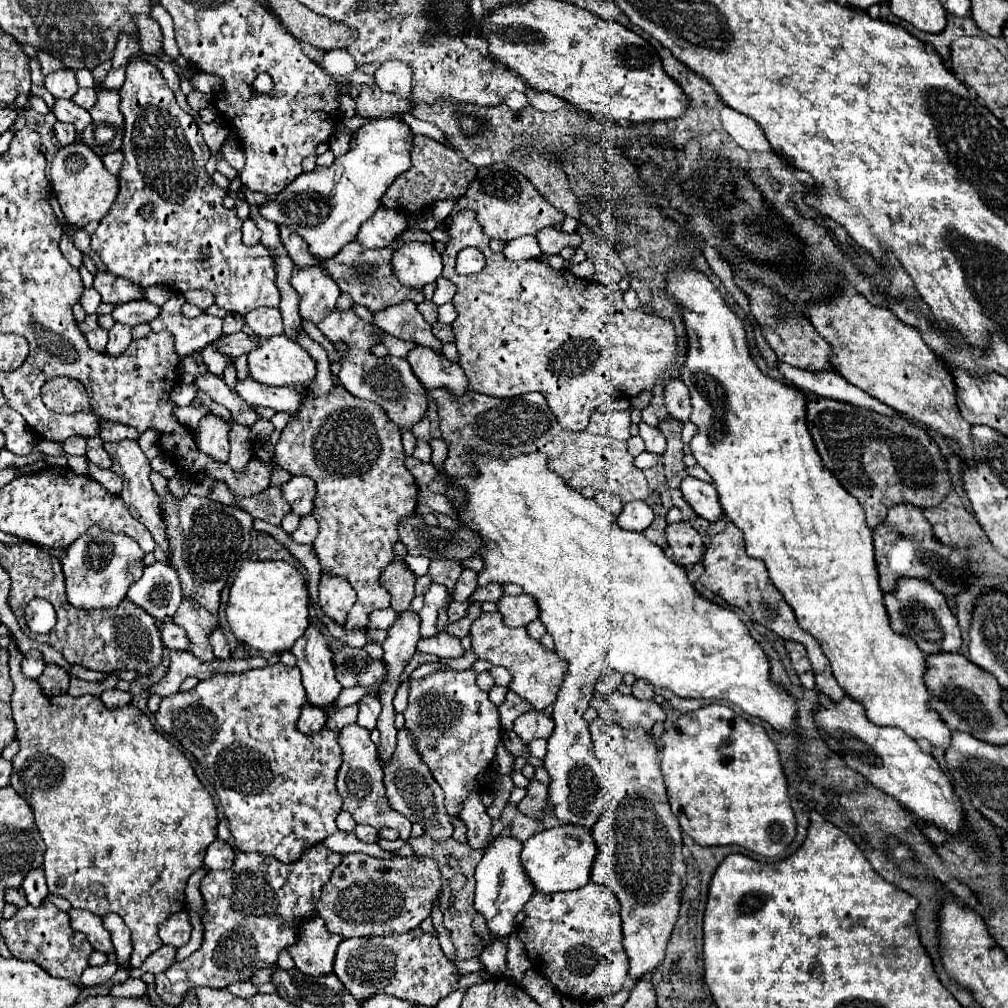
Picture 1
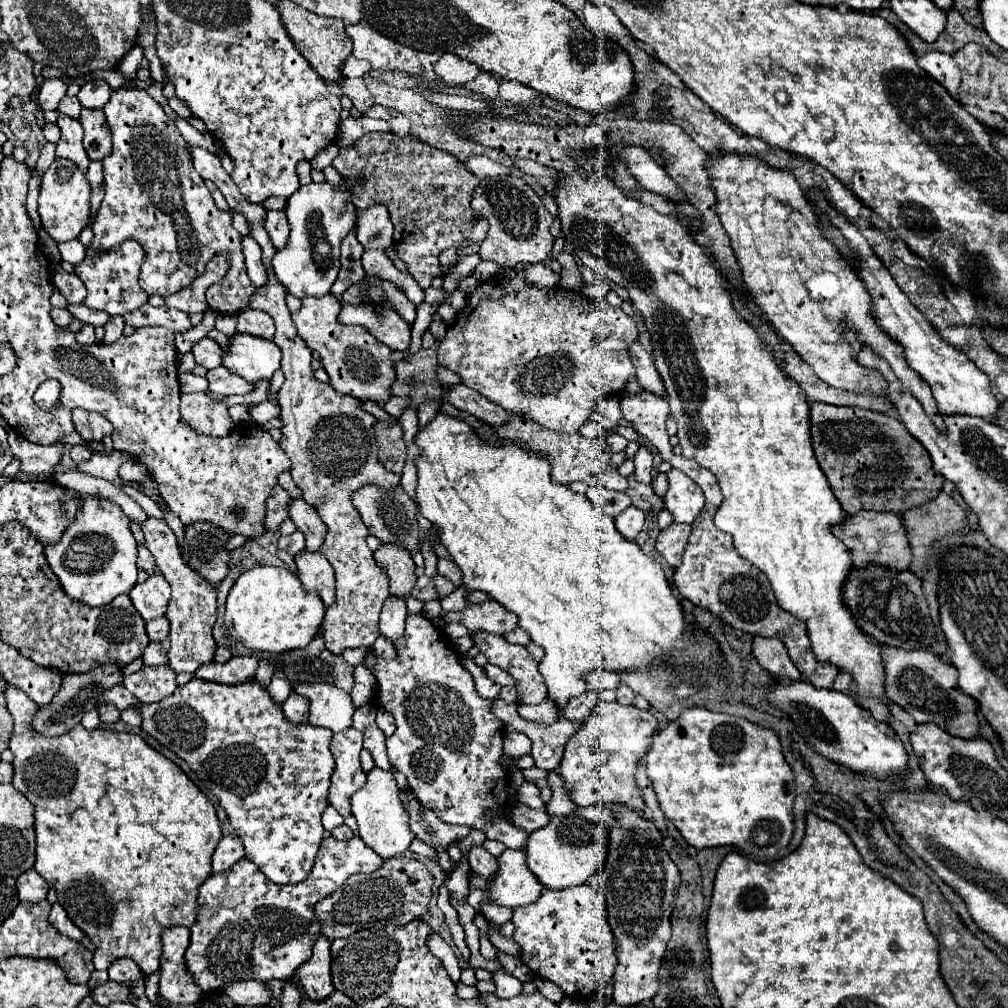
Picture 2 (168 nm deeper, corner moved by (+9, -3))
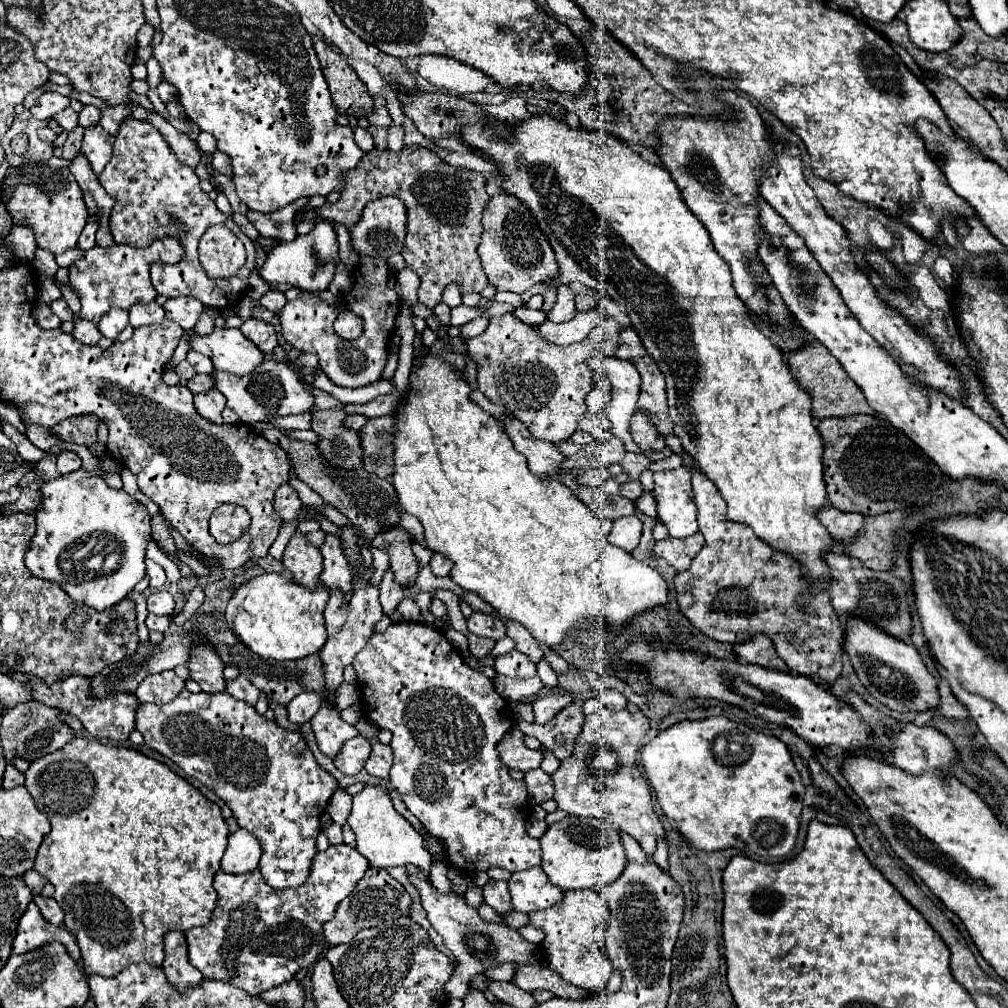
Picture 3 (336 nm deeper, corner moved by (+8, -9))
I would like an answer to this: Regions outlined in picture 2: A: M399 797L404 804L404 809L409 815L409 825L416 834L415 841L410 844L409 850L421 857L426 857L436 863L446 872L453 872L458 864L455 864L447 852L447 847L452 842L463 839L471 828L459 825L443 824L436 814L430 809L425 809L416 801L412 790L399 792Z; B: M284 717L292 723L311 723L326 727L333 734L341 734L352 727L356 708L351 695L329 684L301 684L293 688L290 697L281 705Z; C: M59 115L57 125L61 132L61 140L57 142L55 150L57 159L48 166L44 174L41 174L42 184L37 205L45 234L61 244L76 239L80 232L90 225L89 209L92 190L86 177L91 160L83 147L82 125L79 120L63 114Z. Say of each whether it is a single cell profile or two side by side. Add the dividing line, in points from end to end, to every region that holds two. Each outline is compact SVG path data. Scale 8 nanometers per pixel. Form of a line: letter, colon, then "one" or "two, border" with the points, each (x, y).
A: two, border (416, 838), (420, 838), (433, 848), (439, 862)
B: two, border (292, 690), (309, 700), (309, 722)
C: two, border (57, 158), (69, 159), (85, 174)

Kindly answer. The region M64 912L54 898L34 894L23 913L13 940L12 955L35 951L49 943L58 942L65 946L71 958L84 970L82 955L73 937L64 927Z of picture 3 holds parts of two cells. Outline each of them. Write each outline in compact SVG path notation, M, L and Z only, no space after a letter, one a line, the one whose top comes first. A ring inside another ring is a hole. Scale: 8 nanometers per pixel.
M34 894L32 901L37 904L39 910L41 910L41 914L48 923L56 925L57 927L63 927L65 925L64 912L54 898L45 898L40 894Z
M30 901L27 910L23 913L13 940L12 955L21 955L28 951L35 951L49 943L58 942L65 946L65 950L71 958L84 970L82 955L77 945L76 937L73 937L68 929L57 927L48 923L41 914L41 910L34 901Z

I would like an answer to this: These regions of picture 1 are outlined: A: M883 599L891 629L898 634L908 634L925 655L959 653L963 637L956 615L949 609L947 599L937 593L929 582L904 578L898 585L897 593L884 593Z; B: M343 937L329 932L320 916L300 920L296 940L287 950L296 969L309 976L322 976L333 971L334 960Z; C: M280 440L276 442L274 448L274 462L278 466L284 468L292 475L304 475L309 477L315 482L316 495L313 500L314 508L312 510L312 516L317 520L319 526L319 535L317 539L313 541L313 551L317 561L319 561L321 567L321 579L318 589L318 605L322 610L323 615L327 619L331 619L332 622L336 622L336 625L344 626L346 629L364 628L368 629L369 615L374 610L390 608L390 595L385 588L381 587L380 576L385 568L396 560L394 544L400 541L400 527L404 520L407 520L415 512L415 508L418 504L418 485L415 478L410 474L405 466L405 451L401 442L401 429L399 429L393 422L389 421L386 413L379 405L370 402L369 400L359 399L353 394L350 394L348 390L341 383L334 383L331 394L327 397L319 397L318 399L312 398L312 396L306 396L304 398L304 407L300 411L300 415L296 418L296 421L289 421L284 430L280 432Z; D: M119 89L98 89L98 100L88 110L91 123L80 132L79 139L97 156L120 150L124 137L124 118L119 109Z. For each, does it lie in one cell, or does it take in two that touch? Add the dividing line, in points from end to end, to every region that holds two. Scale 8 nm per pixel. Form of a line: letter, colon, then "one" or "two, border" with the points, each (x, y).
A: one
B: one
C: two, border (322, 575), (341, 576), (355, 592), (355, 600), (346, 614), (344, 625)
D: one

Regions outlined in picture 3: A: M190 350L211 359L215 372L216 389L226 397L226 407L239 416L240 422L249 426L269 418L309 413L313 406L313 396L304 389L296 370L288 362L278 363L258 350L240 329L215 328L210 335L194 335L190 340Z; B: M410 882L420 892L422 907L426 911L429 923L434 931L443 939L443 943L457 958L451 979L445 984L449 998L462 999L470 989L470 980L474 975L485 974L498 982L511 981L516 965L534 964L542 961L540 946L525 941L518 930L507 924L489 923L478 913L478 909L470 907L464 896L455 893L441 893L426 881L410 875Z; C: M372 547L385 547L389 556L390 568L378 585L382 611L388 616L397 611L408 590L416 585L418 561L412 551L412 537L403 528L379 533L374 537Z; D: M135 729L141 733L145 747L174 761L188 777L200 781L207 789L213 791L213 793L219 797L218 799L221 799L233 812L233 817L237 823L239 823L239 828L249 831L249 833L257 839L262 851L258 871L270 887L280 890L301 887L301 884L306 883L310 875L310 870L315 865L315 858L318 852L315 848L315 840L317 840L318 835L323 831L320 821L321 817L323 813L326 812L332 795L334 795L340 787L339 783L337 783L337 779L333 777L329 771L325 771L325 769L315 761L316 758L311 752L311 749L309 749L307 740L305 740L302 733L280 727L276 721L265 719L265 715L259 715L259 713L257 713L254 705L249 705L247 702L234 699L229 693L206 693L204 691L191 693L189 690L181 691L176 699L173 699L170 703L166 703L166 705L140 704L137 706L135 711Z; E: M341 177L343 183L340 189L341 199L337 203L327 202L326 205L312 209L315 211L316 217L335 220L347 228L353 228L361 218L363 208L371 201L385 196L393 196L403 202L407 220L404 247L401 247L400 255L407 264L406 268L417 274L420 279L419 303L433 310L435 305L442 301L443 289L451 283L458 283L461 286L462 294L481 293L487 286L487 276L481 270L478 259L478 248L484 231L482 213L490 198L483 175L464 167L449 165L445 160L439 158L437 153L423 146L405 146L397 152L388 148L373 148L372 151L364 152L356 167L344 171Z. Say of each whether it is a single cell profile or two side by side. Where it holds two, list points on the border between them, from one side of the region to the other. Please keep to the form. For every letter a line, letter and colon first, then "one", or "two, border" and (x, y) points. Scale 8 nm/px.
A: two, border (266, 356), (254, 369), (243, 376), (229, 374), (220, 369), (216, 370)
B: two, border (515, 966), (509, 961), (501, 962), (498, 965), (489, 967), (484, 973)
C: two, border (390, 568), (393, 579), (407, 591)
D: one
E: one

